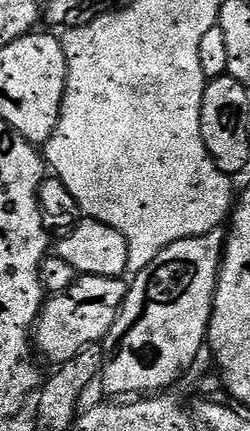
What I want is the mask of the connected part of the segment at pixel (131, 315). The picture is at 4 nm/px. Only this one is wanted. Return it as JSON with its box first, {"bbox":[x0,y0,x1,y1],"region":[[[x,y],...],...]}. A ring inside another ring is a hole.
{"bbox":[100,230,226,397],"region":[[[218,230],[199,238],[183,238],[132,277],[121,312],[103,341],[100,376],[106,397],[164,393],[196,362],[207,344],[225,237],[226,233]]]}

